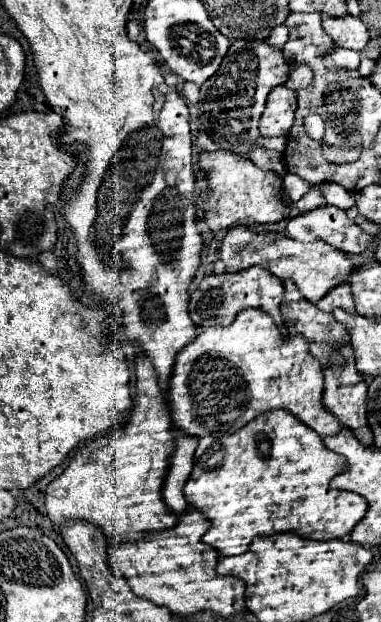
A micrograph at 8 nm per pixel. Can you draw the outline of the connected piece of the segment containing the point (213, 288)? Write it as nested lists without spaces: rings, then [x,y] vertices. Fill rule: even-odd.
[[[251,266],[251,270],[241,270],[235,274],[211,274],[201,282],[199,288],[191,294],[189,300],[191,320],[195,324],[201,324],[203,320],[215,320],[221,326],[233,322],[235,314],[243,308],[261,308],[269,314],[277,314],[285,294],[281,280],[275,278],[269,270],[263,270],[261,266]]]

